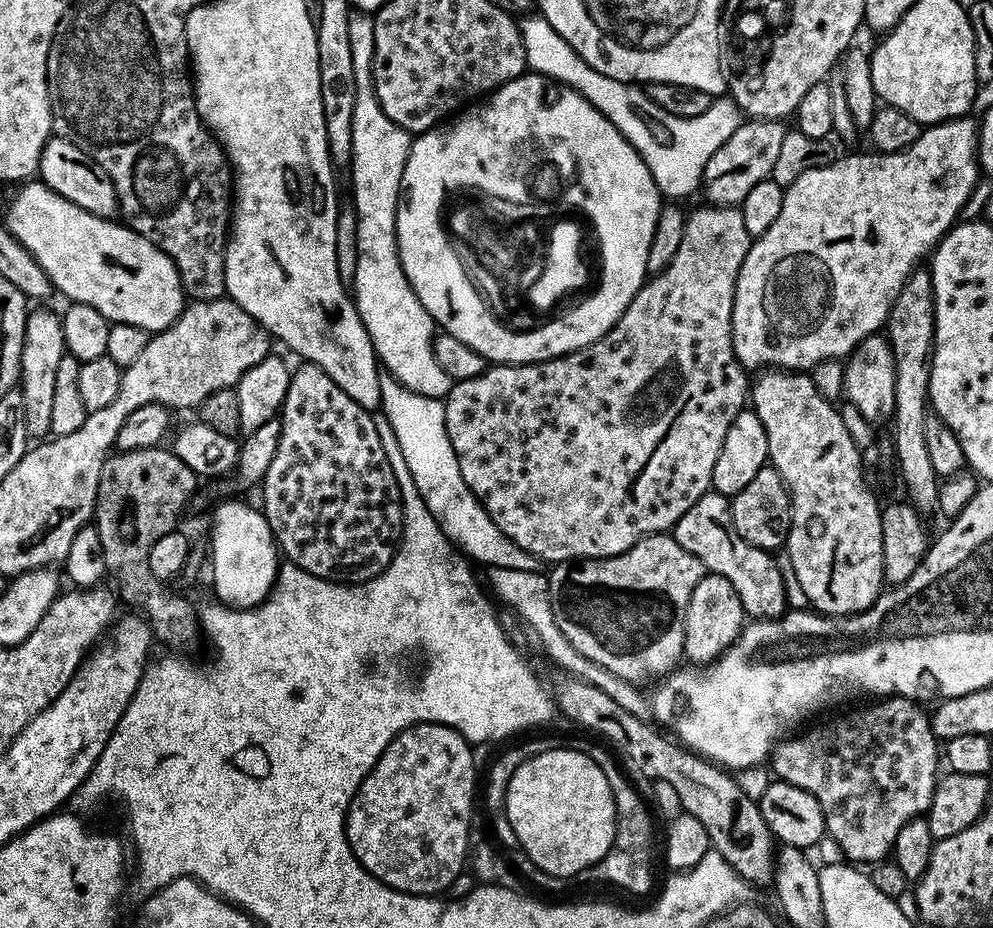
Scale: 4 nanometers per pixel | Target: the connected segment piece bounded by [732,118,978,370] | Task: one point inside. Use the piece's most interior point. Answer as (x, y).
(823, 278)

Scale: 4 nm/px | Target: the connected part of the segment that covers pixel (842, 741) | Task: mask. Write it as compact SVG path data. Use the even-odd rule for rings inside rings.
M886 696L868 703L872 704L856 708L837 720L816 724L793 740L781 739L770 757L770 772L775 779L806 790L822 806L827 839L840 847L845 861L856 866L871 866L889 859L898 830L927 813L938 779L936 763L939 765L942 760L929 713L923 712L917 701Z

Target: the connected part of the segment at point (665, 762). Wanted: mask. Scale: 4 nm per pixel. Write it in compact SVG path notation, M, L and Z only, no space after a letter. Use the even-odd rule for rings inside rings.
M563 670L550 683L550 695L554 708L572 724L581 724L601 736L599 739L618 757L621 765L629 773L637 772L645 776L645 781L661 780L670 782L678 793L678 798L686 805L686 810L706 826L709 845L739 874L747 884L773 883L776 875L776 854L778 841L773 836L766 818L762 818L759 803L751 800L740 785L739 779L731 771L719 764L704 759L665 734L655 723L622 710L610 694L598 690L590 682L580 680Z

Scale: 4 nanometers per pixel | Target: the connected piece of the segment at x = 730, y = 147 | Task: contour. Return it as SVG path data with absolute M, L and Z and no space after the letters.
M750 118L743 121L706 164L702 192L709 199L707 201L714 206L738 206L751 187L769 179L787 131L787 125L779 120Z

